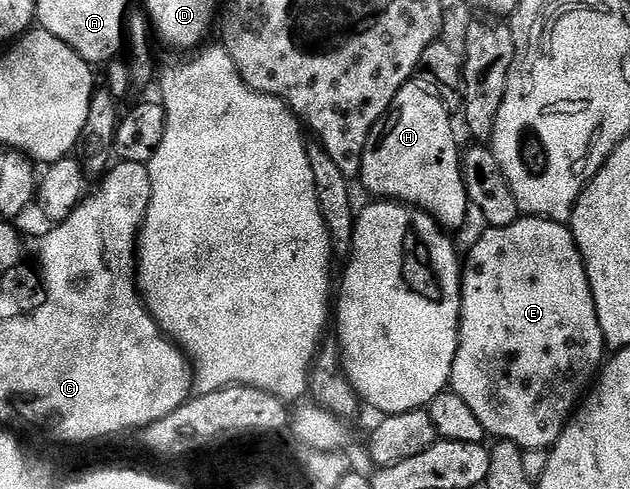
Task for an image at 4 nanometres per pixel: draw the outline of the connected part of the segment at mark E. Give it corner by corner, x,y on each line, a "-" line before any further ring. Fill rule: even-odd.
519,217
514,223
506,227
486,226
484,230
485,232
474,241
469,256
466,254
463,259
461,328
459,329
455,361
449,378
451,390
459,397
463,397
463,401
467,401
468,407
475,412
475,417
479,417
479,422
483,424
486,436
497,441
513,442
525,451
544,451
552,448
558,437
563,433
565,424
569,422
578,404
582,402
587,388
594,382
595,376
606,358
607,344
603,337
603,329
599,325
599,313
595,305
595,297
593,291
589,288
589,278
581,250
577,248
572,230
566,224
556,223
550,219

